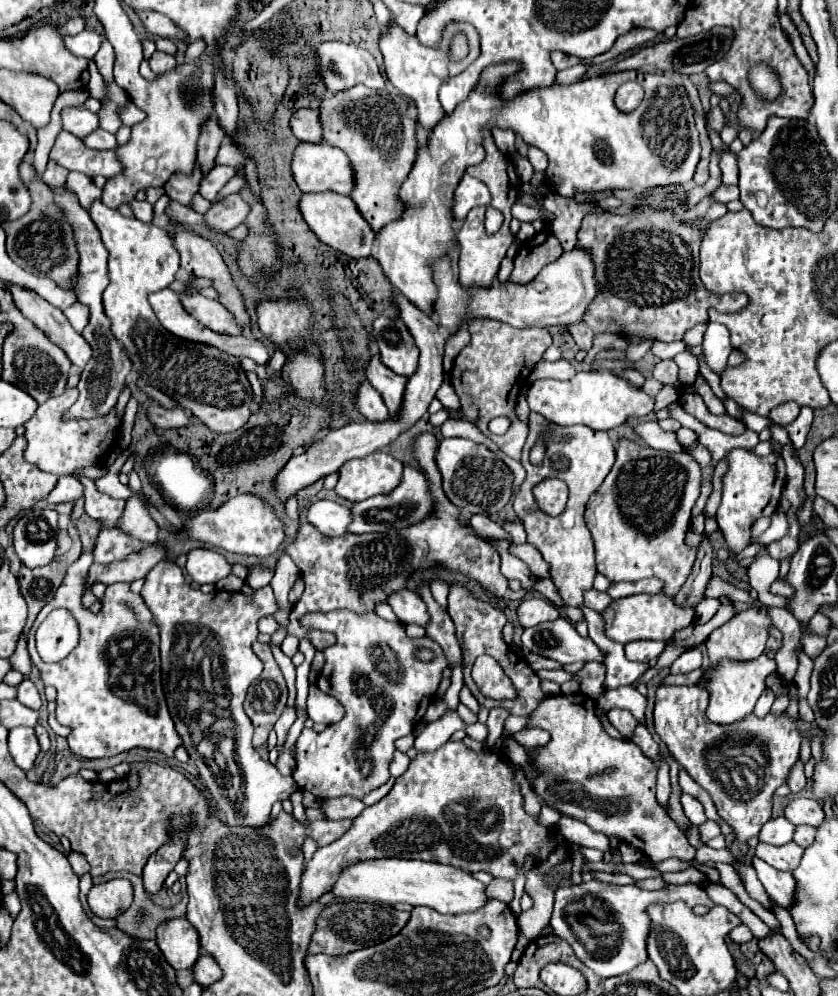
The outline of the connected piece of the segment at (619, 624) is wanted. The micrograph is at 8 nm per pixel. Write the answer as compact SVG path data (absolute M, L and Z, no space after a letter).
M662 593L658 595L630 595L618 601L612 601L608 609L602 613L606 621L606 635L612 641L618 643L630 643L638 639L650 639L650 641L668 641L672 635L690 623L694 623L694 609L692 607L680 607L674 603L674 597L666 597Z

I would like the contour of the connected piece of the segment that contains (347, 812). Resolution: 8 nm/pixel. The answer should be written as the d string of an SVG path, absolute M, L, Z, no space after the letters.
M338 797L338 799L324 799L322 809L328 819L356 819L364 811L364 803L356 797Z

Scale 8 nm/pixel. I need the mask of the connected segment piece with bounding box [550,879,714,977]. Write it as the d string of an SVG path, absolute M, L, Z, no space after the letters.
M592 879L588 883L560 887L554 899L554 911L550 925L554 935L566 939L576 957L584 961L596 975L614 977L632 971L636 965L648 959L646 955L646 935L650 929L650 921L646 915L646 907L658 901L684 901L690 907L694 905L712 905L714 901L708 893L698 885L670 885L660 891L646 891L638 885L612 885Z

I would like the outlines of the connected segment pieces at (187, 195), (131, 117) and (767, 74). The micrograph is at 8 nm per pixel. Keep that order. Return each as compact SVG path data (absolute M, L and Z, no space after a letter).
M196 165L190 175L172 173L168 183L164 185L164 191L168 193L170 199L174 199L174 201L178 201L186 207L192 207L192 197L198 193L198 183L200 181L202 181L202 171Z
M132 103L126 105L126 111L120 111L120 119L122 119L122 123L128 125L128 127L144 121L144 117L146 117L146 113L144 113L142 109L138 109L136 105L132 105Z
M756 65L750 71L750 81L752 87L764 97L764 99L776 99L782 93L782 87L778 83L778 77L774 71L770 71L766 65Z

